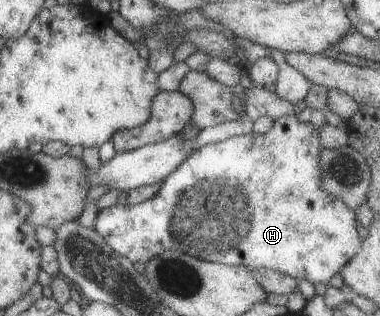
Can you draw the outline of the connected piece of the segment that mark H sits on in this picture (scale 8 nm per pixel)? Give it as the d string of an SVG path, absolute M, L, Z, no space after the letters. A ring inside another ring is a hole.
M283 116L279 119L274 120L274 124L267 131L266 133L255 133L251 132L249 134L240 135L232 137L231 139L226 139L225 141L219 142L219 143L211 143L207 144L203 147L200 147L199 149L194 150L194 152L185 160L173 173L170 173L166 179L161 182L161 189L153 195L151 199L147 199L145 201L142 201L141 203L138 203L137 205L112 205L107 208L103 208L102 210L98 210L97 215L94 219L94 230L103 237L105 240L105 243L109 245L109 247L112 247L119 255L123 255L123 257L126 257L131 261L131 263L139 262L141 264L147 265L155 255L159 255L159 253L163 253L163 251L167 251L168 249L174 249L174 250L181 250L182 252L185 252L187 255L192 255L193 257L202 259L202 260L209 260L210 262L219 262L220 264L225 264L228 266L243 266L246 268L249 268L250 270L256 270L256 269L262 269L262 270L271 270L271 271L279 271L279 273L282 273L283 275L290 275L291 277L294 277L295 279L306 279L309 281L309 283L313 283L313 285L317 283L323 283L325 286L329 286L329 281L331 280L331 277L335 275L335 273L338 273L341 271L342 267L345 267L346 263L349 263L349 260L360 250L362 238L359 236L359 233L357 232L357 226L360 224L357 220L357 216L355 215L355 212L348 206L341 201L341 199L337 199L337 197L333 197L333 195L329 195L321 189L321 153L323 153L323 145L321 145L321 135L319 135L319 129L315 126L313 126L311 123L303 123L301 120L298 119L298 117L295 116Z

